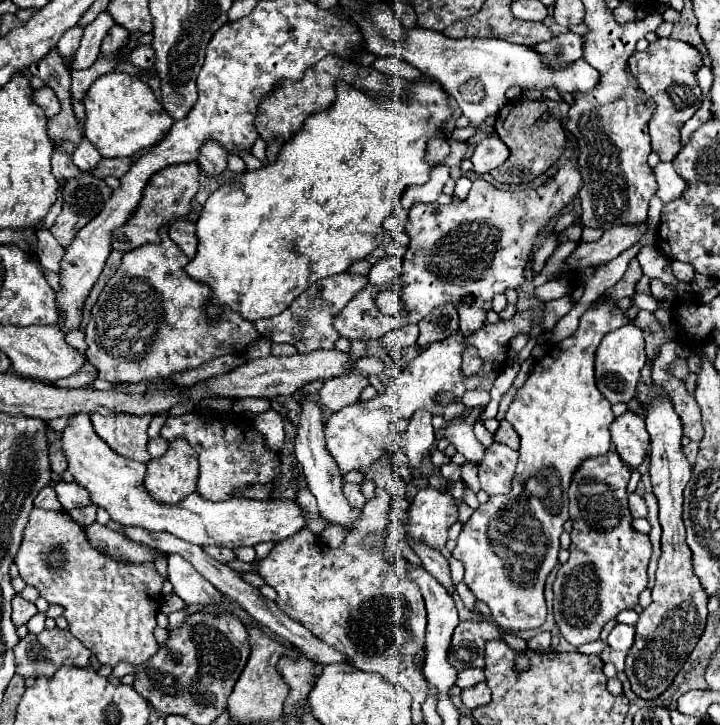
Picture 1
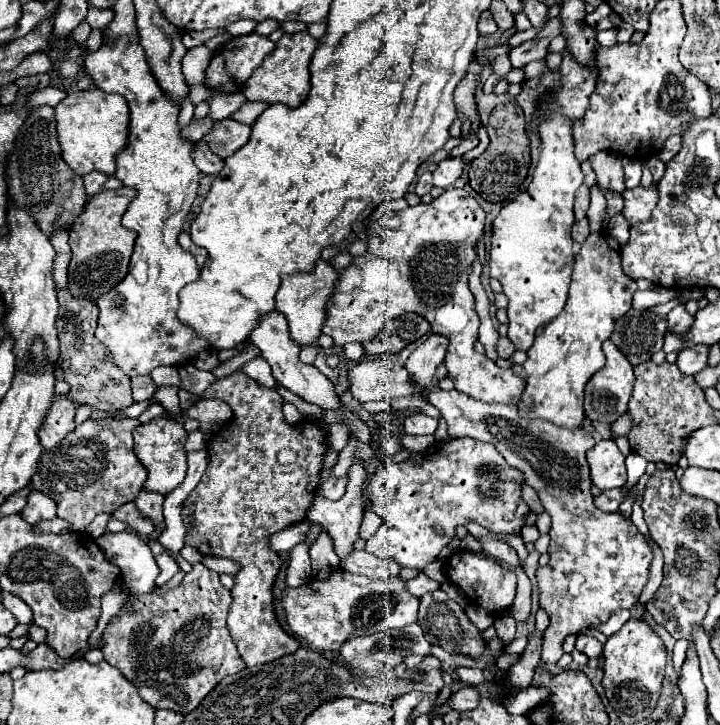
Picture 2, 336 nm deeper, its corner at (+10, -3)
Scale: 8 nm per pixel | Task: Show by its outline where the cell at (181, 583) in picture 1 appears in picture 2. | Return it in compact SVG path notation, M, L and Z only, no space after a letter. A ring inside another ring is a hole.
M104 533L100 539L96 539L96 543L102 547L106 559L120 567L122 581L132 595L146 593L154 587L160 569L150 547L138 533Z

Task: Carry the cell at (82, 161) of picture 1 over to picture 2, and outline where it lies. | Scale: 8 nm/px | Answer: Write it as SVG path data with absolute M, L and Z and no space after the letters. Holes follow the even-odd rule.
M94 171L94 173L84 177L84 187L86 187L88 195L96 195L102 189L118 189L118 187L122 187L122 183L116 177L110 177L110 175Z

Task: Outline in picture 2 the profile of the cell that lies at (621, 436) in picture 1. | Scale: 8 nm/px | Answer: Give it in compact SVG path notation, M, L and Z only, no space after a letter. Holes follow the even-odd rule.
M614 439L598 441L586 453L586 459L590 465L592 485L596 485L600 491L622 487L626 483L624 455L618 451Z

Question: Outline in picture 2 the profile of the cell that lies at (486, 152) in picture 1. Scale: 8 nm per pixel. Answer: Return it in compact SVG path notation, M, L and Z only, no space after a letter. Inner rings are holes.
M460 157L444 159L442 163L438 163L436 171L432 173L432 185L442 187L442 189L452 187L454 181L462 175L462 169L464 169L464 163L462 163Z

